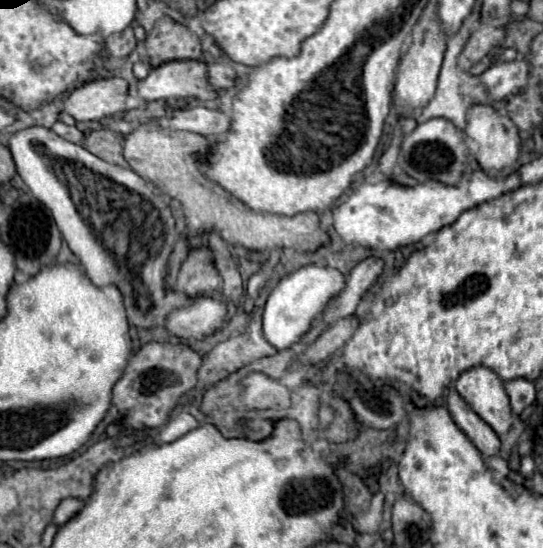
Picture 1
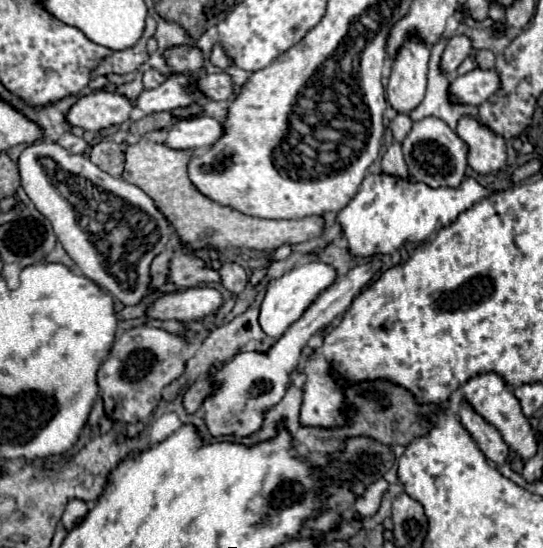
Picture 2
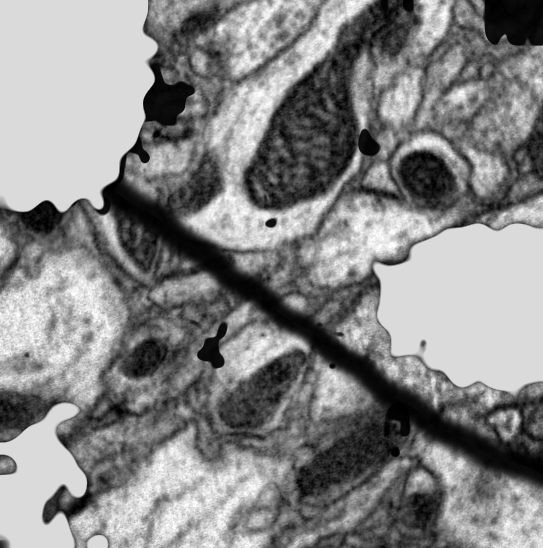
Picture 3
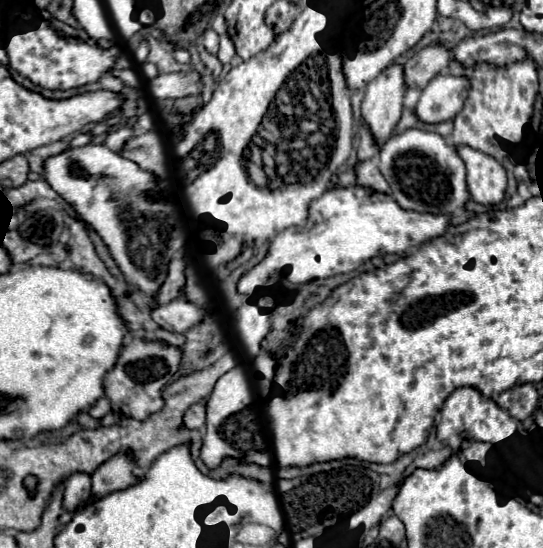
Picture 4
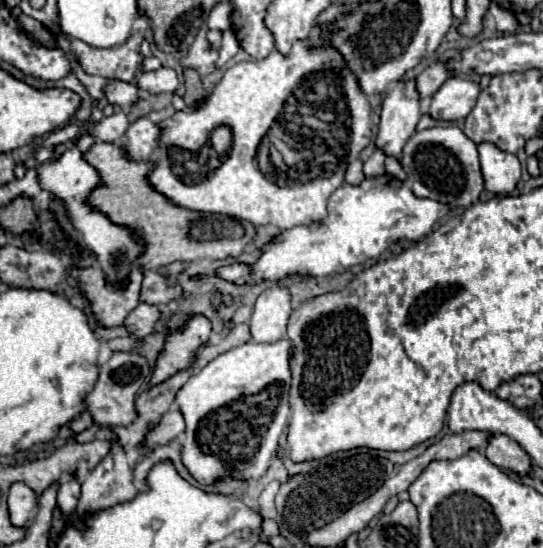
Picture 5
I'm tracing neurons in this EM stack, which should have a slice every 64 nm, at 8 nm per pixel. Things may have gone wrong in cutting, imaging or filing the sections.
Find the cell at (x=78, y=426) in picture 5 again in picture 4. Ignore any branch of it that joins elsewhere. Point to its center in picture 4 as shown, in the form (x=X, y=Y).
(x=100, y=411)

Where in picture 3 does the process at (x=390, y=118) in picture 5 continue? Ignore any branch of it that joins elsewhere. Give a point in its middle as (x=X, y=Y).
(x=397, y=106)

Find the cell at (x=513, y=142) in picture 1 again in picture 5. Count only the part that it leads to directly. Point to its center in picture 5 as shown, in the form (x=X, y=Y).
(x=501, y=171)

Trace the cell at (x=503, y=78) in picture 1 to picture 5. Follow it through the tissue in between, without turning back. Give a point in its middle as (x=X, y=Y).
(x=459, y=95)

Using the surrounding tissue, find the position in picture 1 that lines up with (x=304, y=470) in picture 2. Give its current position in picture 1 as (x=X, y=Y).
(x=311, y=480)

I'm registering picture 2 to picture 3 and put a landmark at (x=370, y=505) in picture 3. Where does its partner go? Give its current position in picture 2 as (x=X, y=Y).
(x=364, y=523)

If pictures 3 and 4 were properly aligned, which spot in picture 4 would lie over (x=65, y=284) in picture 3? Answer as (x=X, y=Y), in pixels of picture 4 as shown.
(x=66, y=286)

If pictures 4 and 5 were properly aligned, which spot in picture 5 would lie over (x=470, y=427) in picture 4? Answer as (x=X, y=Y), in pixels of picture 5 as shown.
(x=480, y=415)

